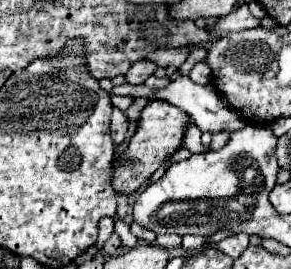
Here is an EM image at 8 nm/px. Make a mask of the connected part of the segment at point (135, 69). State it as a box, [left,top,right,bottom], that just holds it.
[124,59,156,85]

